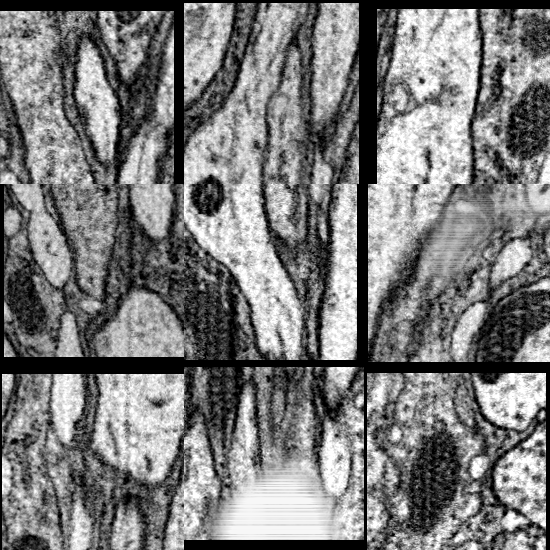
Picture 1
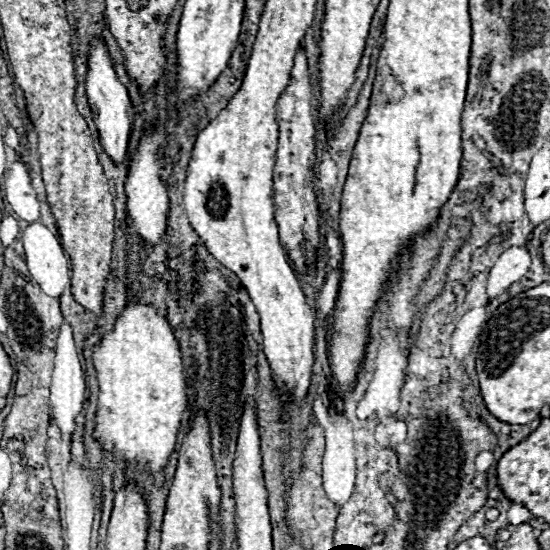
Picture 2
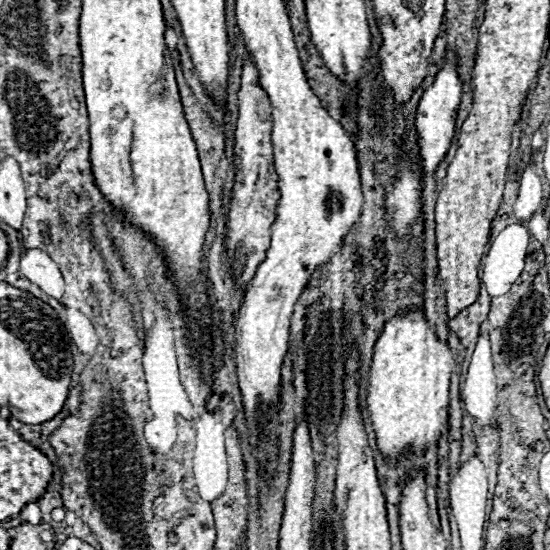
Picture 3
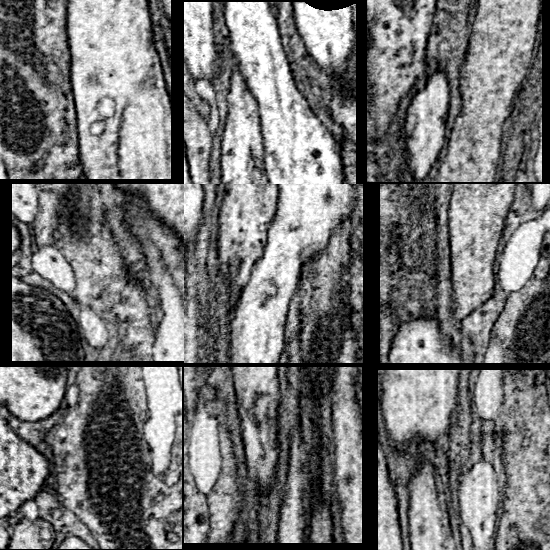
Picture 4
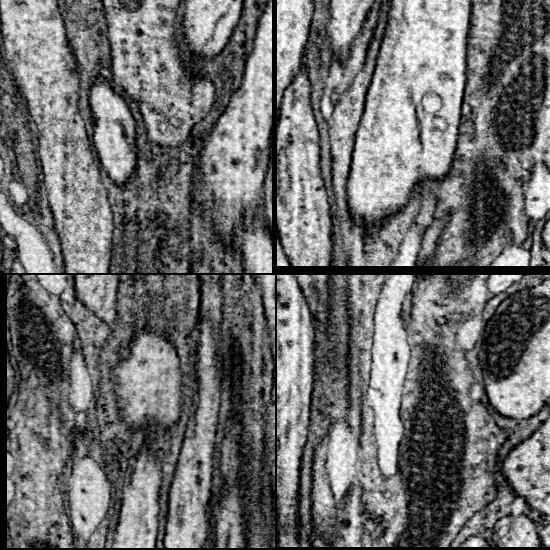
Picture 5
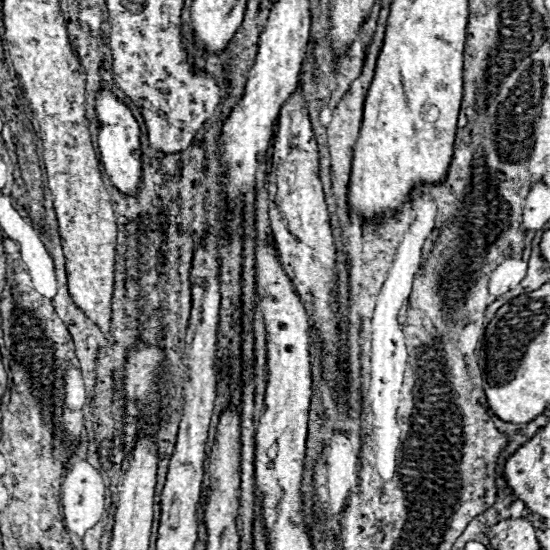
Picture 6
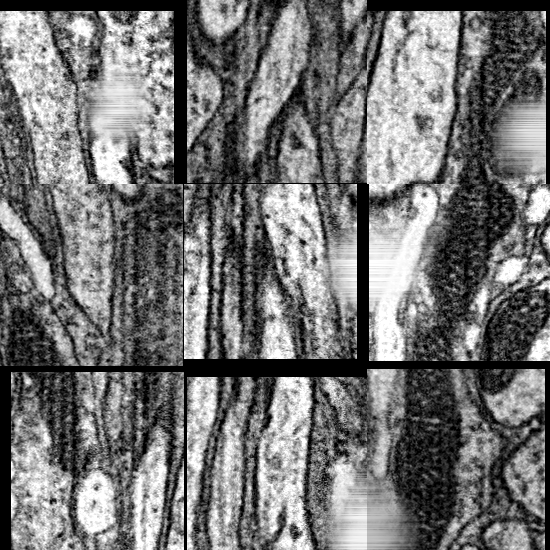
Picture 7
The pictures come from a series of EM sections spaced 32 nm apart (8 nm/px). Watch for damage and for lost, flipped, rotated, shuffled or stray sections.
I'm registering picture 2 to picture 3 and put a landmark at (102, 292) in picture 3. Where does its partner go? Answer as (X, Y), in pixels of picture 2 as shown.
(447, 292)

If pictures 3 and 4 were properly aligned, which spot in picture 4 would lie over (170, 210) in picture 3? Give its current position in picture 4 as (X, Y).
(181, 204)

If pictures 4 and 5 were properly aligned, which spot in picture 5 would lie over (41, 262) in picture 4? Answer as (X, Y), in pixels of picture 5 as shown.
(521, 258)

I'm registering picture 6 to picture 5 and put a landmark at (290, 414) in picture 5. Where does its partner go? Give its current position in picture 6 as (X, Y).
(289, 418)

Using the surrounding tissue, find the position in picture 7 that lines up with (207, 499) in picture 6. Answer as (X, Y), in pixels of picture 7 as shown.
(210, 509)

